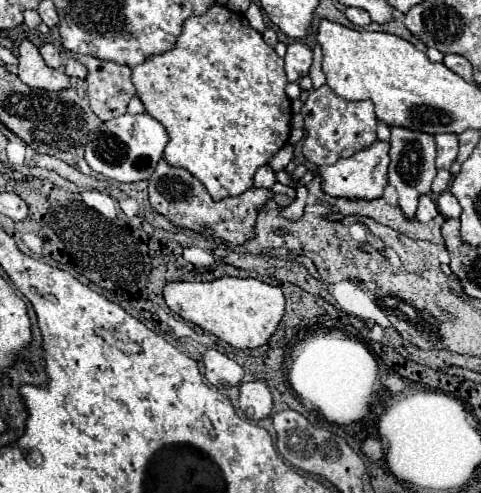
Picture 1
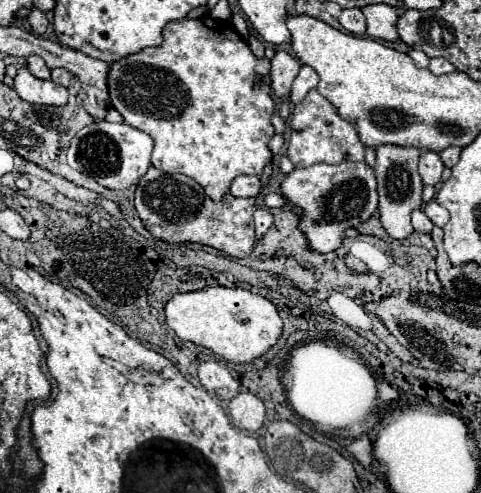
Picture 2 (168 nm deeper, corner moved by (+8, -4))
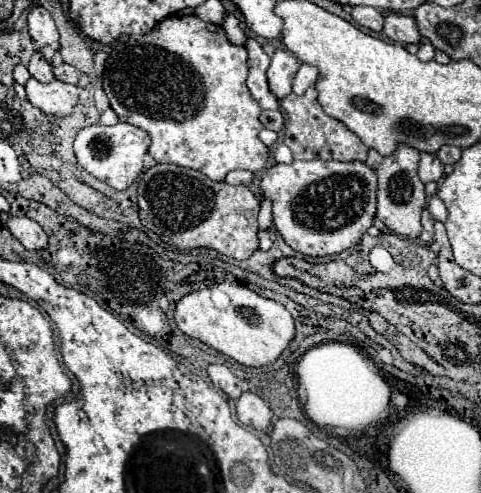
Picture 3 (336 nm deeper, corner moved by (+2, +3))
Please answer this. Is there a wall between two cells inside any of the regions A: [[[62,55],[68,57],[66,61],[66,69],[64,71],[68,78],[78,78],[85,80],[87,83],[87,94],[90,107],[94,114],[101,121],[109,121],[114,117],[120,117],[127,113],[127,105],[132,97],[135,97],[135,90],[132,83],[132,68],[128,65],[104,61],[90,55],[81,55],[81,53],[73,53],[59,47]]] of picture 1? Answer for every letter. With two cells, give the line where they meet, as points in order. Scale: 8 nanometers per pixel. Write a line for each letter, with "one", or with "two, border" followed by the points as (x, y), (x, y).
A: two, border (68, 58), (74, 58), (85, 67), (87, 70), (85, 79)

